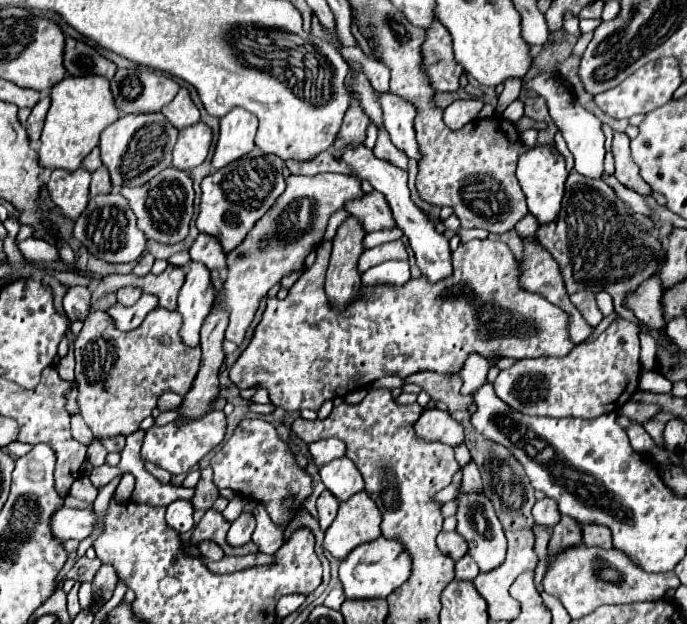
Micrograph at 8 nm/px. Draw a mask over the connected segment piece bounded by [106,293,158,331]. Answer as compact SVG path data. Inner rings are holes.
M142 293L142 297L134 305L126 307L122 303L114 303L112 307L106 309L106 313L112 317L116 329L130 331L130 329L136 329L144 321L144 317L156 307L158 307L158 297Z

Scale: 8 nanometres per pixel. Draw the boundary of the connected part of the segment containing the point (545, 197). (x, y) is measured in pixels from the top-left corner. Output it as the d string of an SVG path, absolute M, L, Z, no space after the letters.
M536 145L520 157L516 175L518 175L518 181L520 181L520 187L522 187L524 195L528 199L530 213L538 219L540 225L552 223L560 213L562 197L564 197L564 183L566 183L566 177L568 177L564 157L556 151L556 147Z

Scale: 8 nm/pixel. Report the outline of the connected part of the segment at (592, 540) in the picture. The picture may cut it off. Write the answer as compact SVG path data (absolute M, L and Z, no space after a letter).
M586 525L582 527L584 533L584 545L590 547L600 547L600 549L612 549L612 533L608 527L598 527L598 525Z

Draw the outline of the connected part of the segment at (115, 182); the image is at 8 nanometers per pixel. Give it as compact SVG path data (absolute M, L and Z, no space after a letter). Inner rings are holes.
M138 113L124 115L114 121L100 137L102 163L108 167L112 177L112 191L120 191L126 185L144 185L162 169L172 165L172 149L178 137L178 129L166 121L162 113Z

